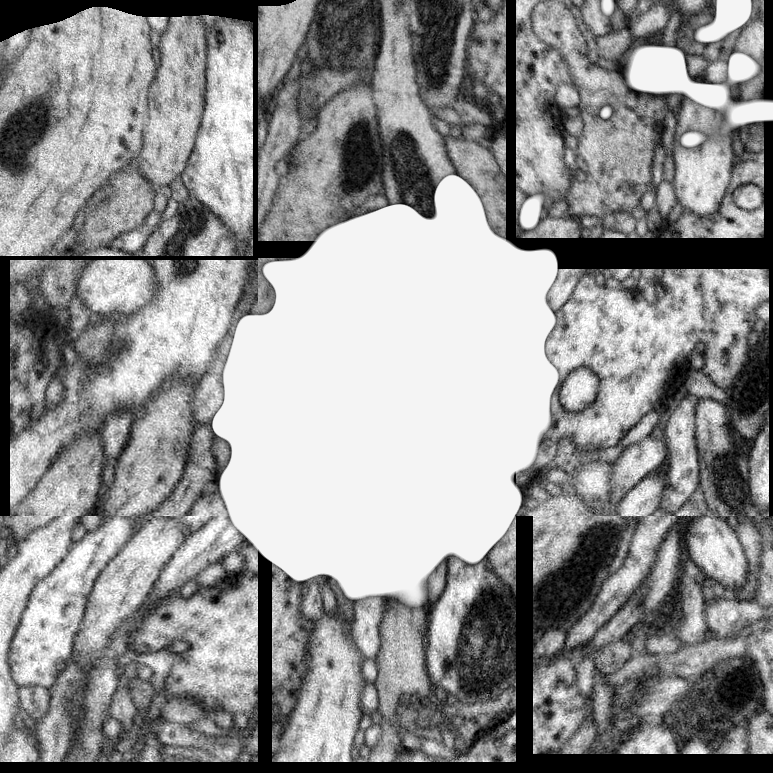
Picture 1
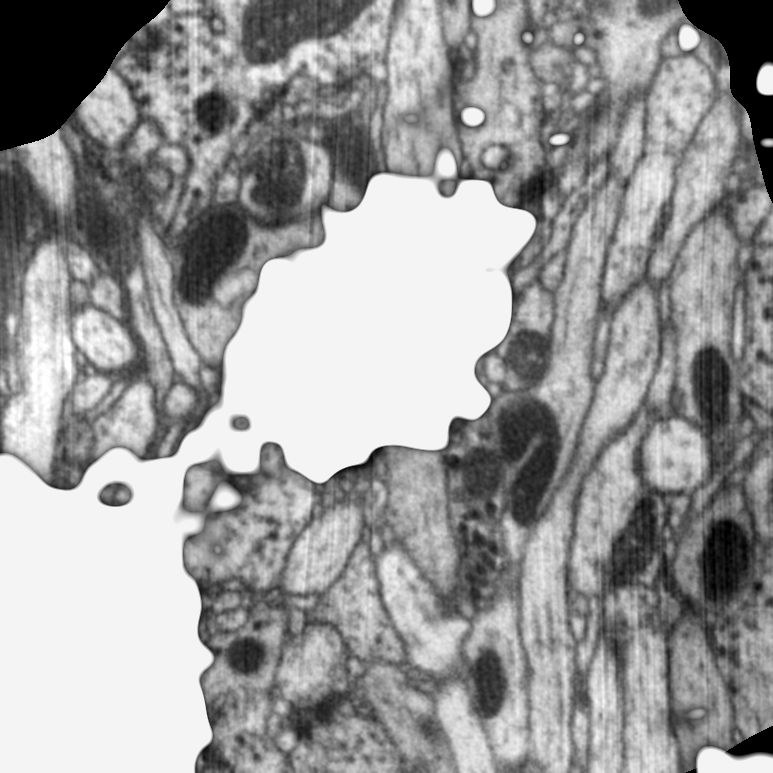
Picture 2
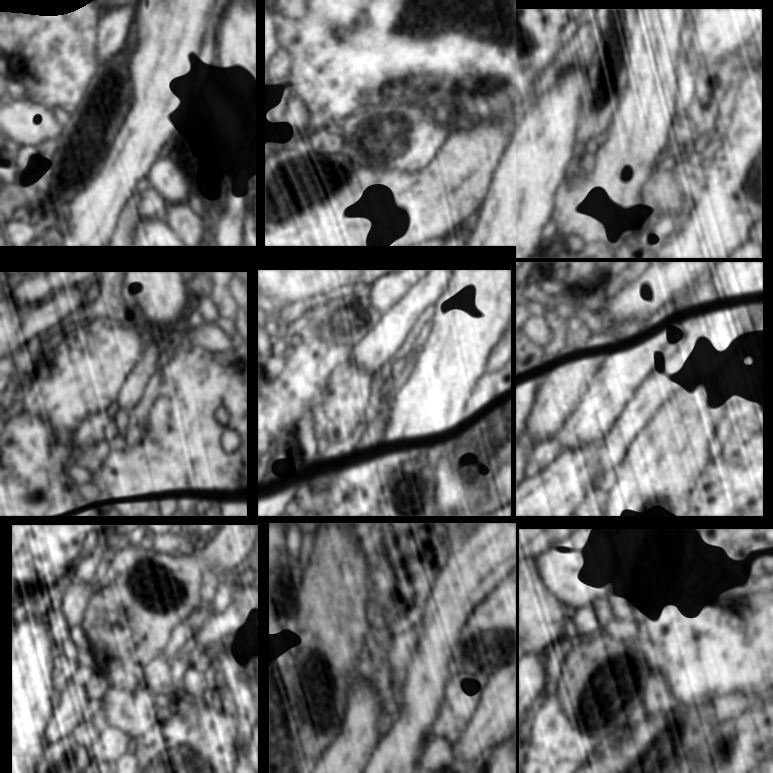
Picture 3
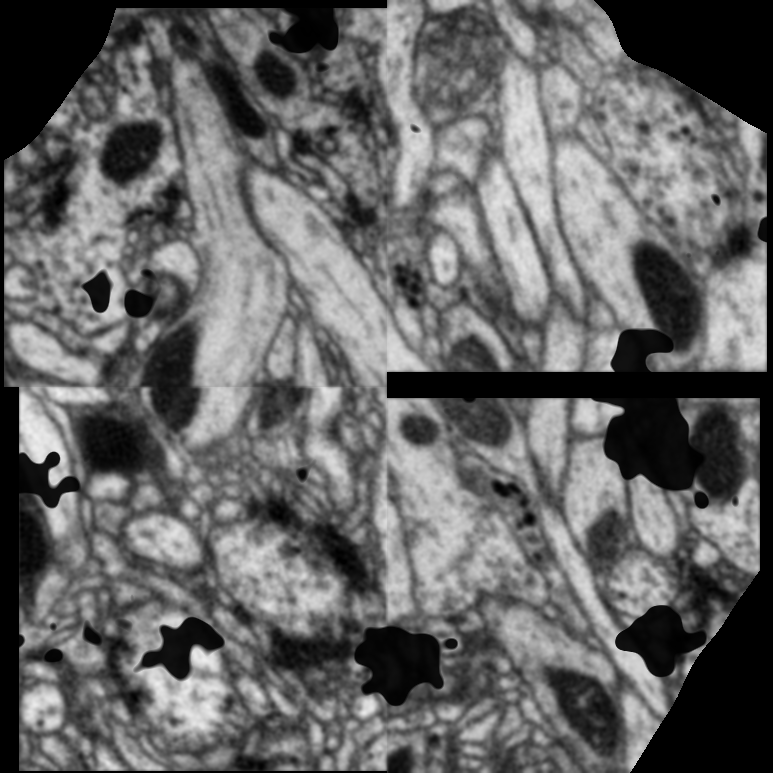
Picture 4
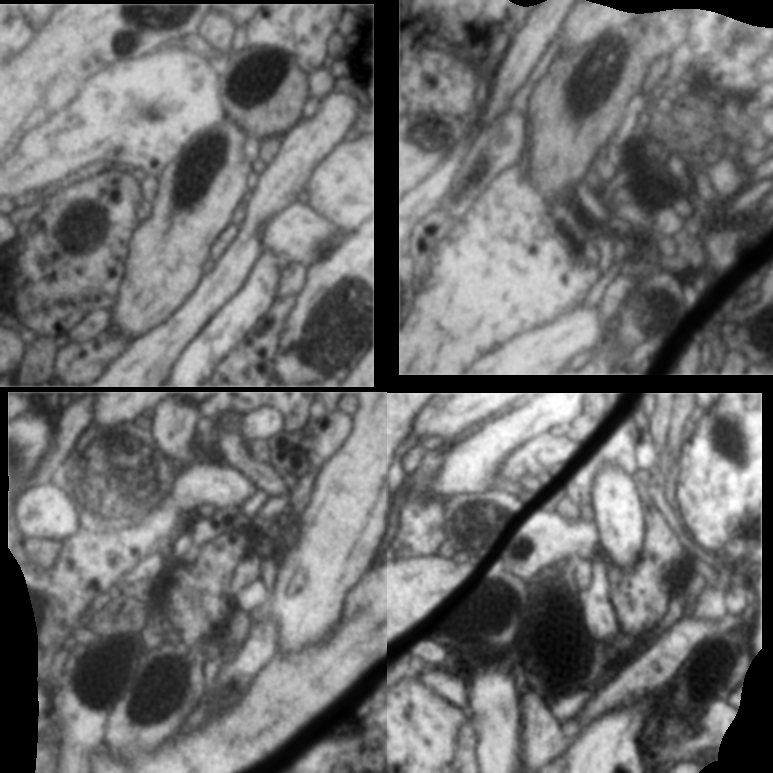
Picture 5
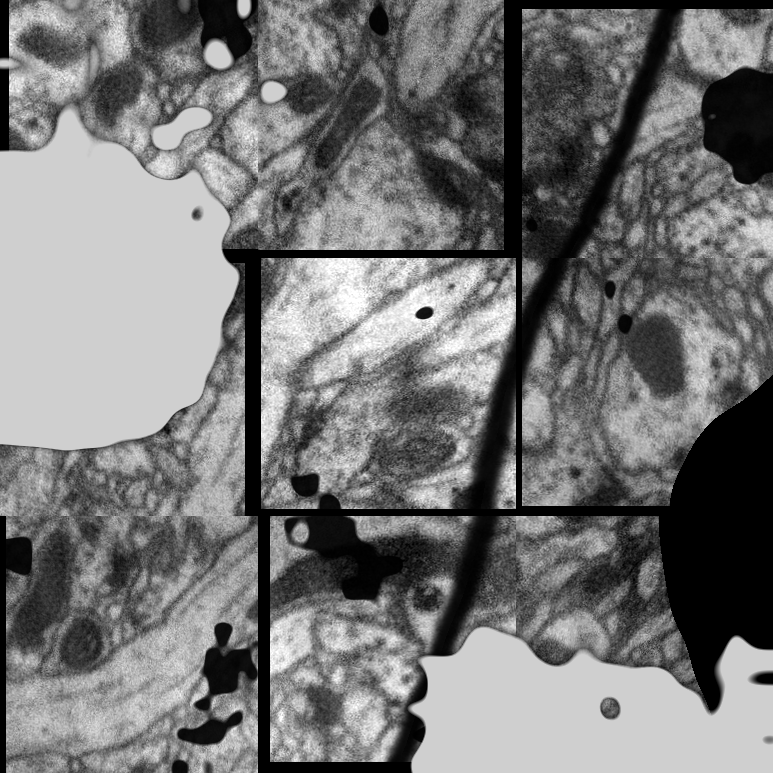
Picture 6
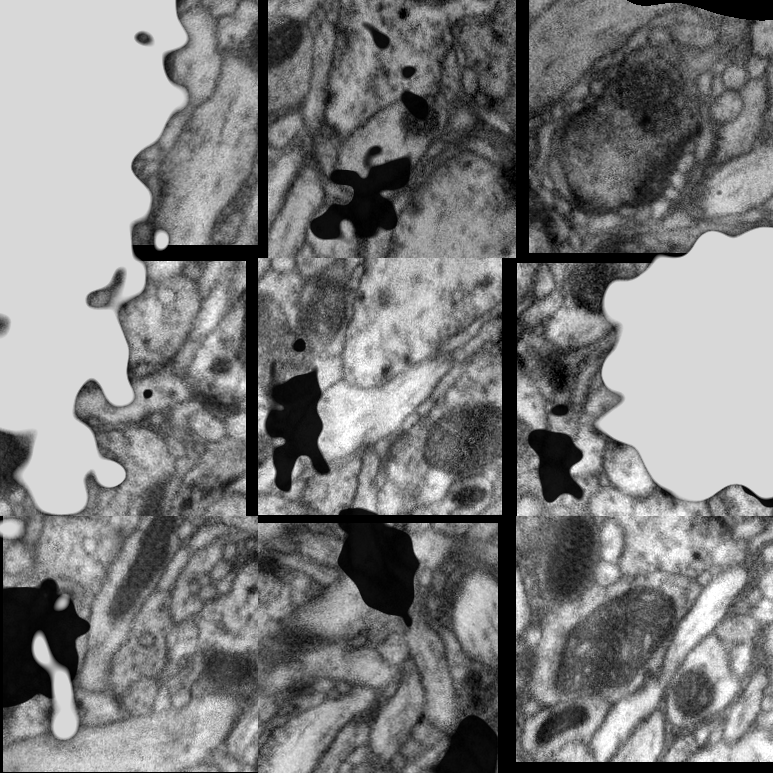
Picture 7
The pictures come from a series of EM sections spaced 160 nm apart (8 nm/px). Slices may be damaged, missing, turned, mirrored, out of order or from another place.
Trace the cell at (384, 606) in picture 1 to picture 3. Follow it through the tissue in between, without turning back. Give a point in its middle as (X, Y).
(385, 337)

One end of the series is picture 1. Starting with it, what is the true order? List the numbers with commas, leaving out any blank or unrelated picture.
1, 2, 3, 4, 5, 6, 7

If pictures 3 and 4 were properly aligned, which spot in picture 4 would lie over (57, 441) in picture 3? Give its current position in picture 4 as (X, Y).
(212, 707)

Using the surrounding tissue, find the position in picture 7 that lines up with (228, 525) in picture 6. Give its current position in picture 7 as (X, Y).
(300, 568)

